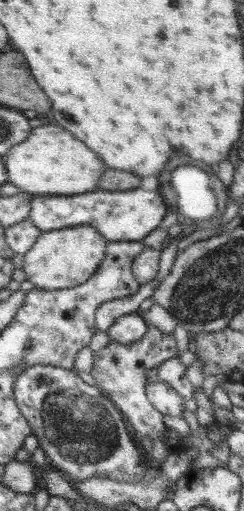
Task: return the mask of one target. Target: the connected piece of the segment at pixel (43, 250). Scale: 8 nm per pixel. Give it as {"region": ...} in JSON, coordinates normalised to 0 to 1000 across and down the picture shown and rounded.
{"region":[[[377,442],[176,452],[131,485],[98,497],[90,530],[107,538],[107,550],[189,569],[311,562],[361,550],[410,521],[434,501],[434,474],[439,470]]]}

